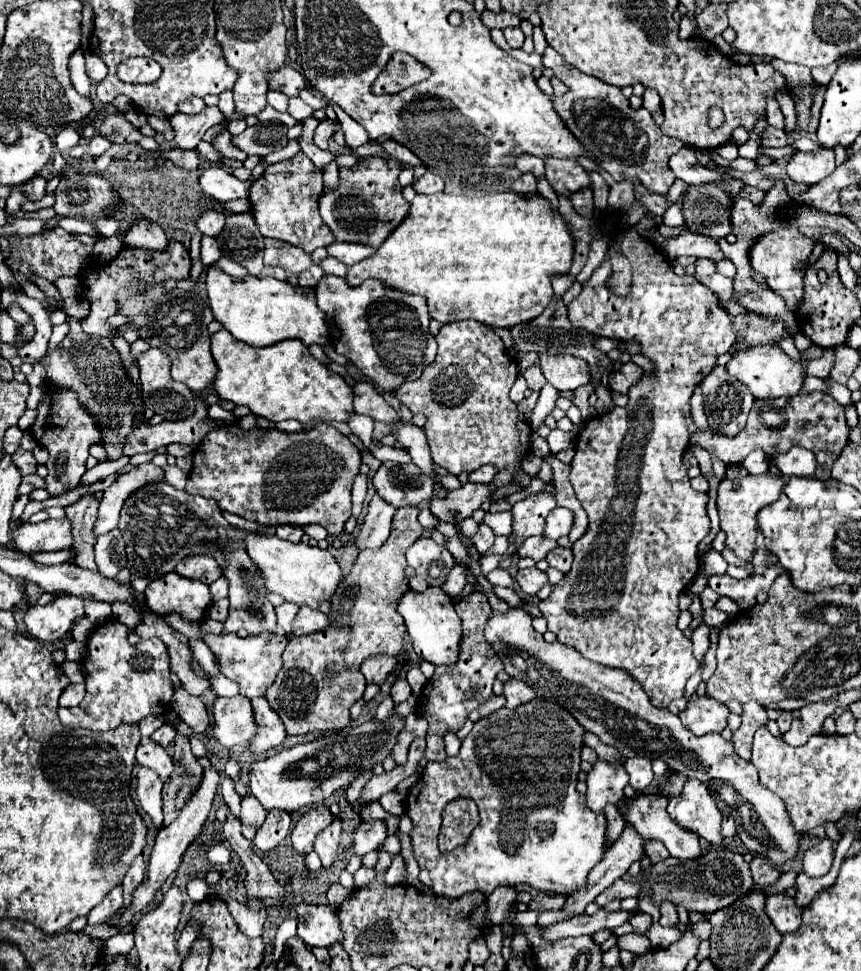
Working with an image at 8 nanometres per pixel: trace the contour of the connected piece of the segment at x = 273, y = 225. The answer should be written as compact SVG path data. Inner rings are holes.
M303 152L293 158L267 166L265 172L249 186L251 212L263 236L295 244L311 254L315 248L327 248L335 238L319 216L319 196L323 192L323 170L317 168Z

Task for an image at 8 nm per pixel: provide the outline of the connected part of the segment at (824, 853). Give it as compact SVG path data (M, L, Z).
M829 838L821 840L817 846L803 854L803 872L811 878L825 876L833 864L833 842Z

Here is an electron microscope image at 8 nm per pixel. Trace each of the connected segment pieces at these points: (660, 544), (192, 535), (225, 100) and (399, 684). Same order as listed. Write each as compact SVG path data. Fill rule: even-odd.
M605 220L607 222L607 230L609 232L617 232L621 236L621 254L629 258L631 266L633 266L633 284L631 284L631 294L627 298L619 298L615 296L611 290L605 288L607 278L611 276L611 264L605 258L599 268L595 268L593 276L583 284L583 292L567 306L569 310L569 320L571 324L575 324L575 328L583 328L595 336L605 336L605 338L615 338L615 340L637 340L641 346L641 354L647 356L653 362L653 372L645 372L643 378L631 386L629 390L629 402L625 408L613 408L601 416L595 416L591 420L587 420L587 424L583 426L583 430L579 430L577 438L575 438L575 456L571 460L571 484L575 488L575 494L581 502L581 506L585 508L587 516L589 516L589 528L587 532L573 544L573 566L571 570L565 574L565 578L553 586L553 592L549 594L549 598L539 602L539 610L547 620L549 630L559 638L559 642L573 646L575 650L579 650L587 659L597 662L601 665L619 668L629 672L643 688L643 692L649 696L651 704L657 708L667 708L671 700L675 698L683 698L685 692L685 684L687 680L699 670L699 662L693 656L693 646L691 640L675 626L677 618L679 618L679 594L685 590L685 586L691 582L693 576L697 576L699 572L699 554L697 554L697 544L709 534L711 530L711 522L707 516L707 494L703 492L695 492L689 484L689 476L687 476L687 468L683 466L683 452L689 446L689 424L693 424L691 420L691 406L689 400L695 392L695 388L703 382L703 378L713 370L713 366L717 364L717 356L719 354L727 354L733 344L737 342L735 338L735 330L733 330L733 320L727 314L727 310L719 304L719 298L713 294L711 288L707 288L705 284L701 284L697 278L687 278L687 276L677 276L671 268L671 262L665 258L665 254L661 250L657 250L655 244L647 242L647 238L643 238L635 226L627 226L625 222L613 222L613 220Z
M167 482L149 484L127 498L127 504L121 510L119 528L127 542L127 568L131 570L131 584L137 592L143 592L147 584L157 580L159 576L173 572L177 562L189 554L213 556L223 568L223 576L229 580L231 606L223 632L227 634L245 628L249 630L249 634L261 634L275 628L275 608L265 598L267 592L263 586L263 578L245 552L245 532L227 524L215 500L185 494L181 490L175 490Z
M223 92L223 94L219 94L219 110L223 112L223 116L225 116L225 120L233 120L233 118L237 118L235 116L235 110L233 110L233 94L231 92Z
M397 680L397 682L391 686L391 698L393 698L395 704L405 702L409 696L411 696L411 686L407 684L407 680Z

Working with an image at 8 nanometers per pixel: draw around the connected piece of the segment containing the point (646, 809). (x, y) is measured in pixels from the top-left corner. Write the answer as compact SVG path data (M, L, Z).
M639 796L629 808L627 820L647 840L661 840L677 860L697 860L703 856L699 836L679 828L679 824L671 820L667 814L667 800L663 796Z

